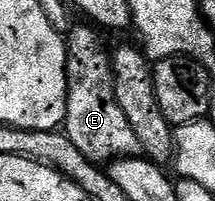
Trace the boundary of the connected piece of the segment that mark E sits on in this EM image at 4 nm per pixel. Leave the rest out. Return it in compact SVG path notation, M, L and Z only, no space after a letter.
M75 25L66 38L66 121L64 133L88 156L88 160L99 164L109 164L120 158L132 158L139 153L136 132L132 132L132 124L128 124L128 116L120 112L120 104L116 104L114 95L114 70L110 66L108 46L102 43L103 35L93 25Z

